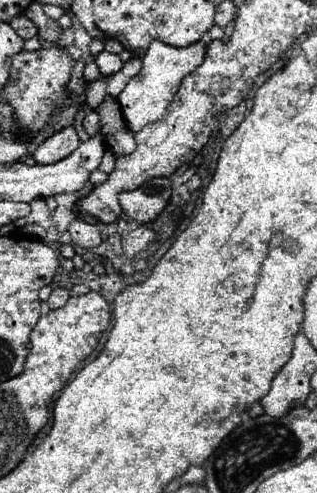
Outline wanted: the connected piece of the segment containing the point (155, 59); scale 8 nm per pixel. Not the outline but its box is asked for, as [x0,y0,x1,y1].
[119,39,205,131]

